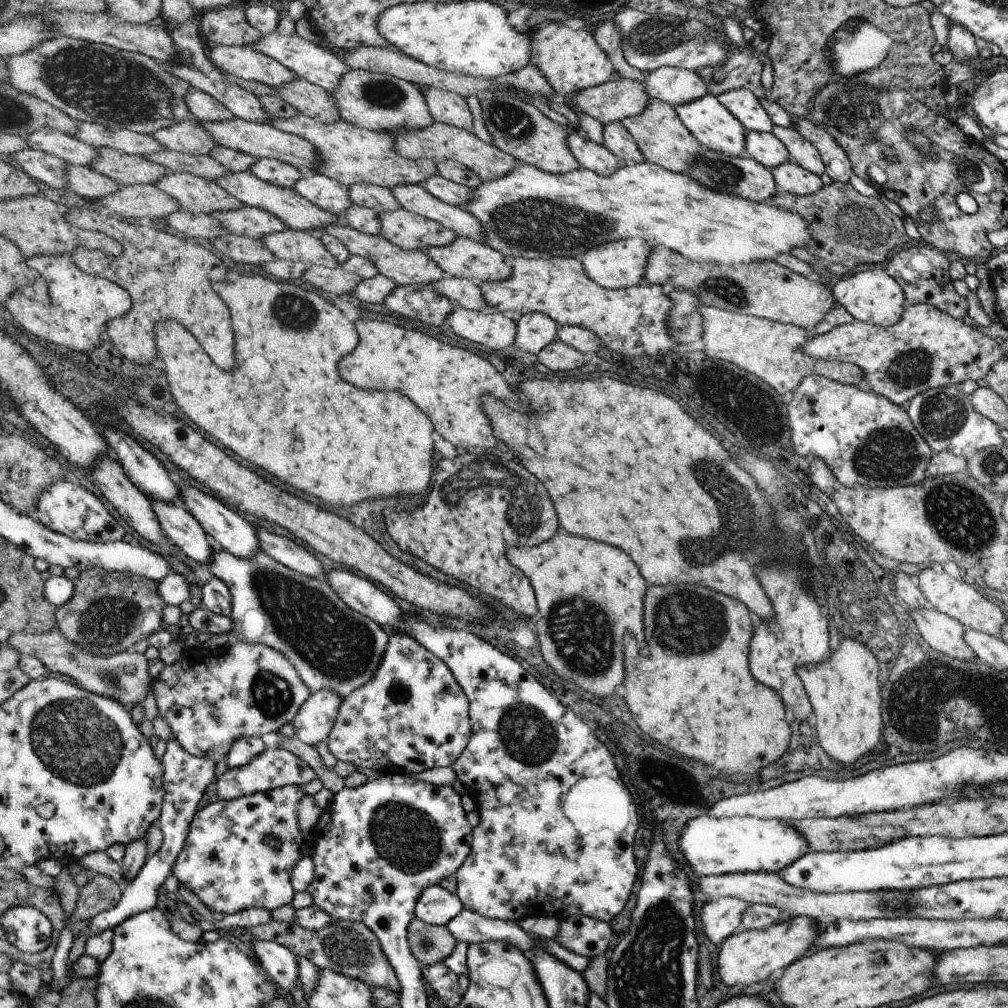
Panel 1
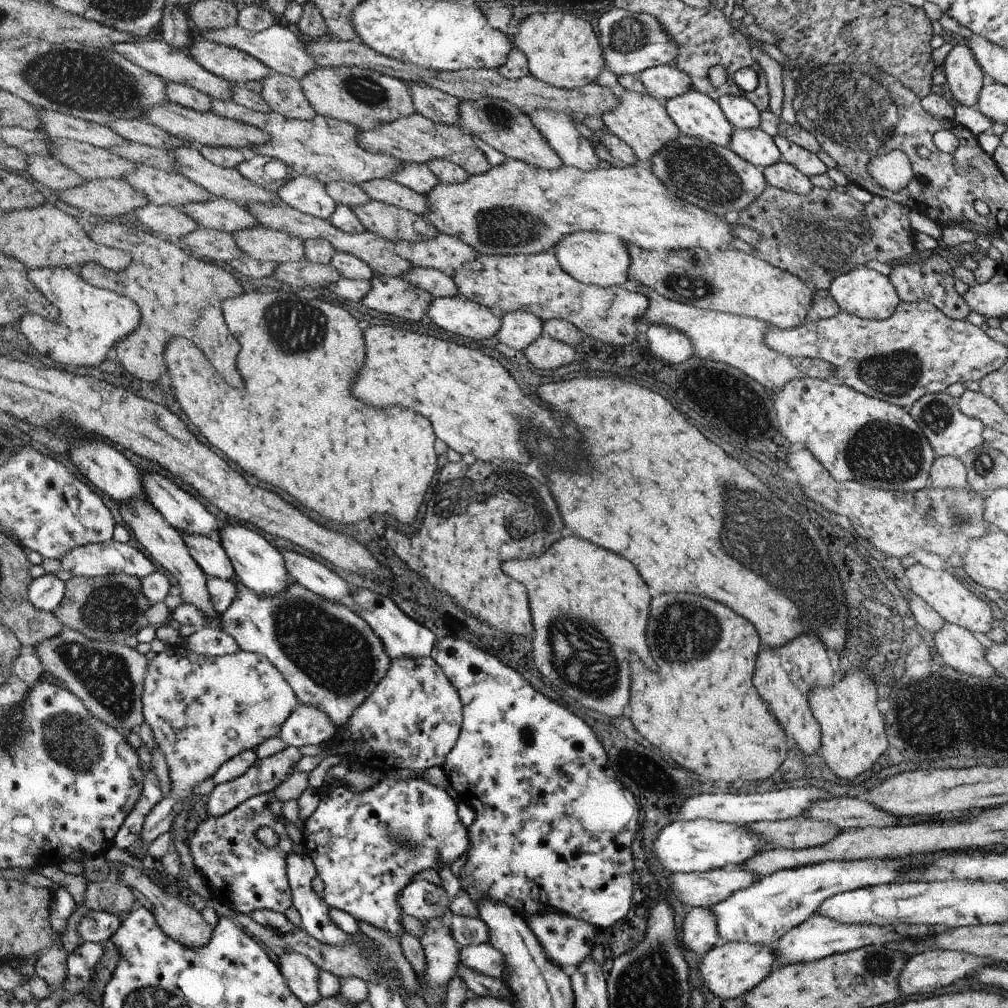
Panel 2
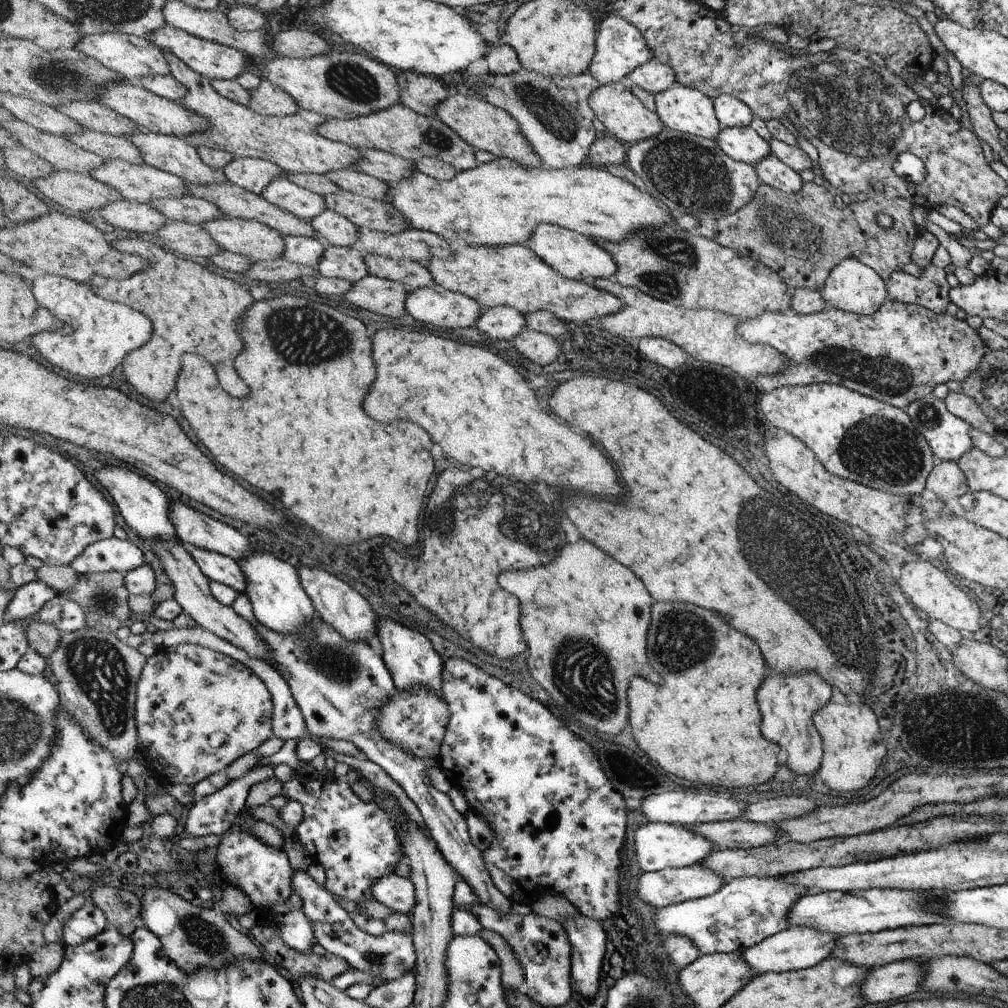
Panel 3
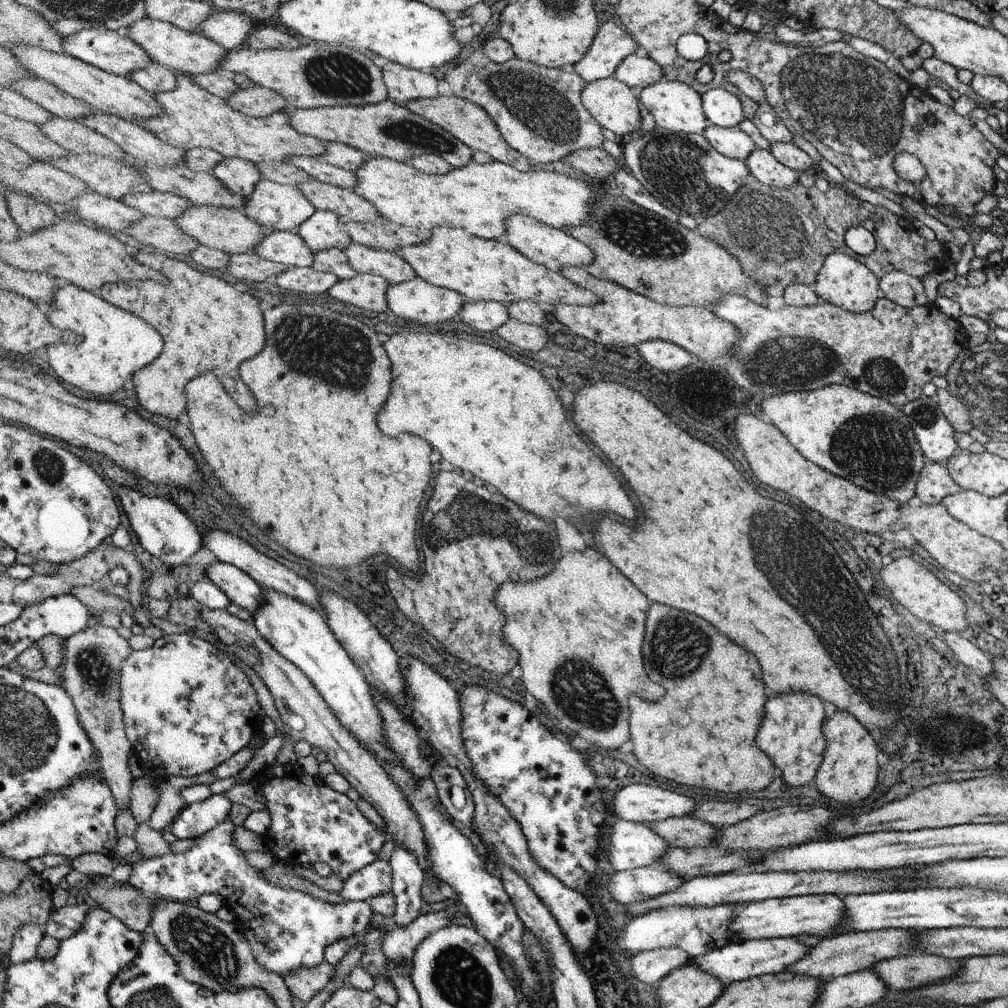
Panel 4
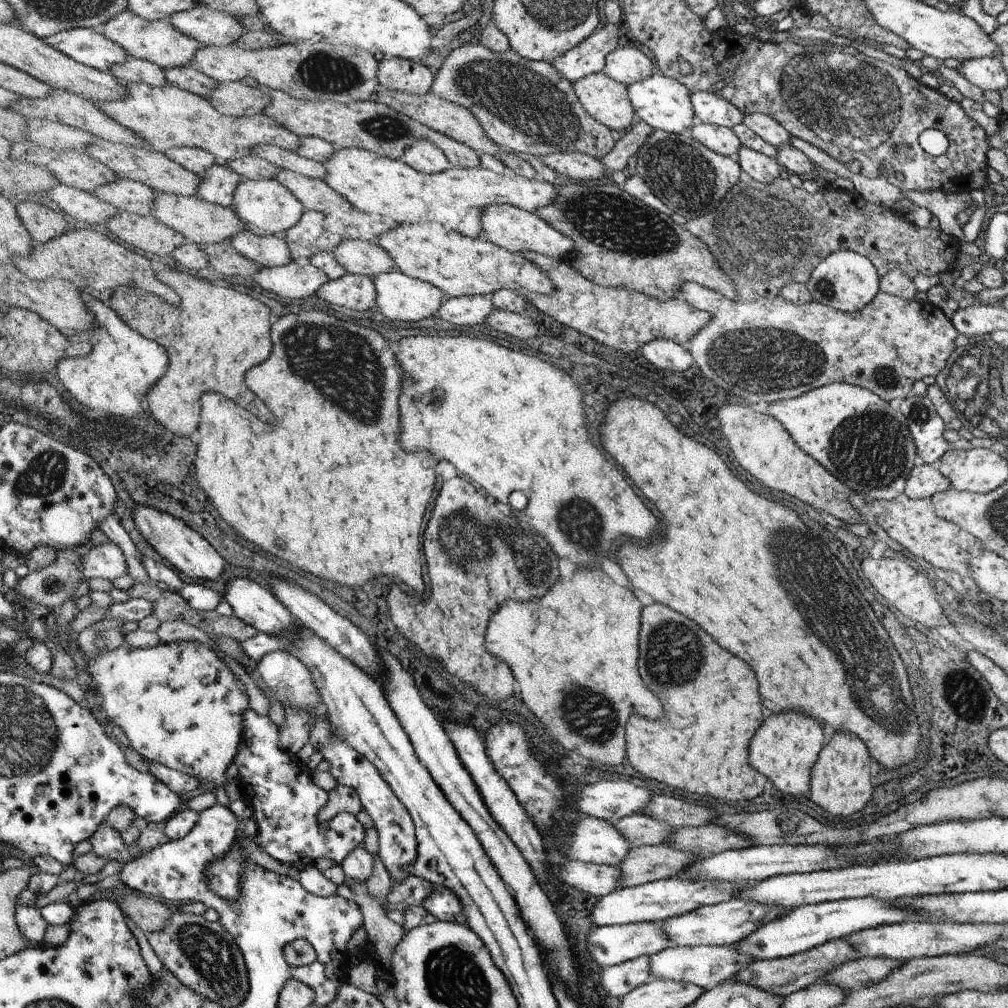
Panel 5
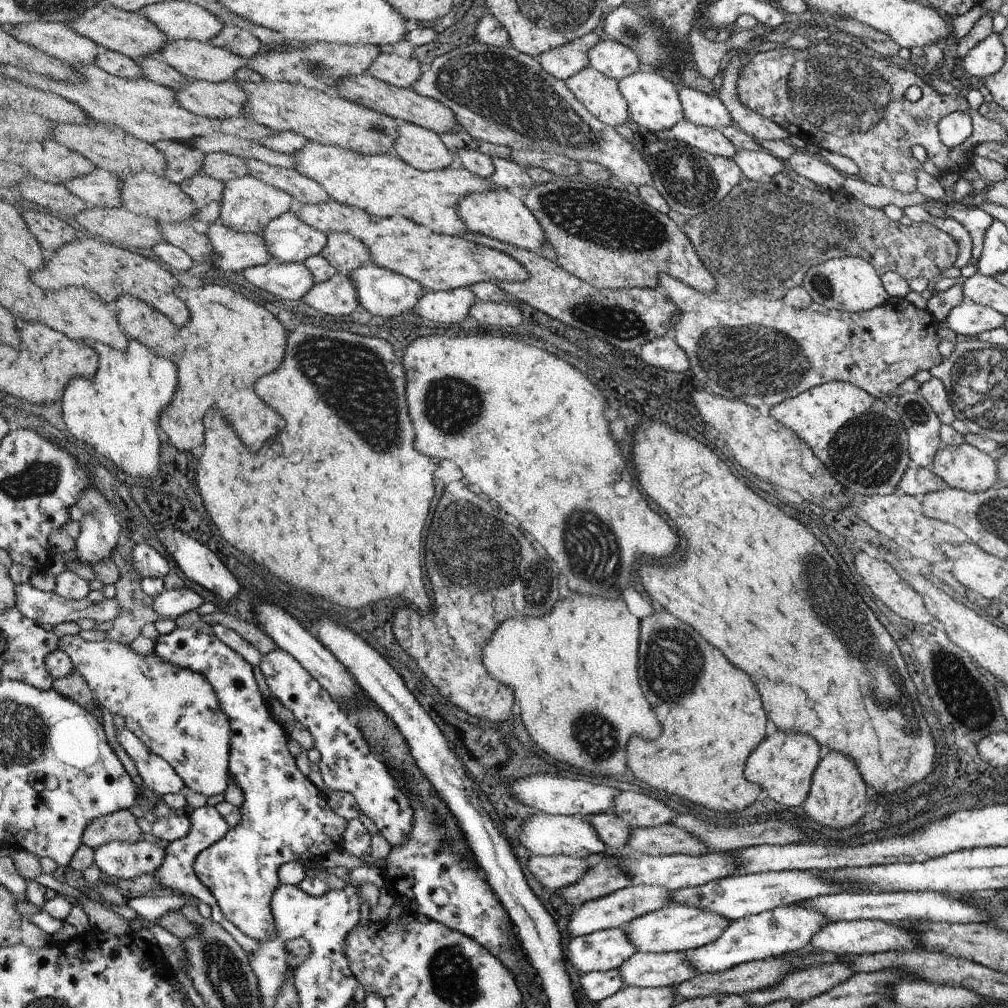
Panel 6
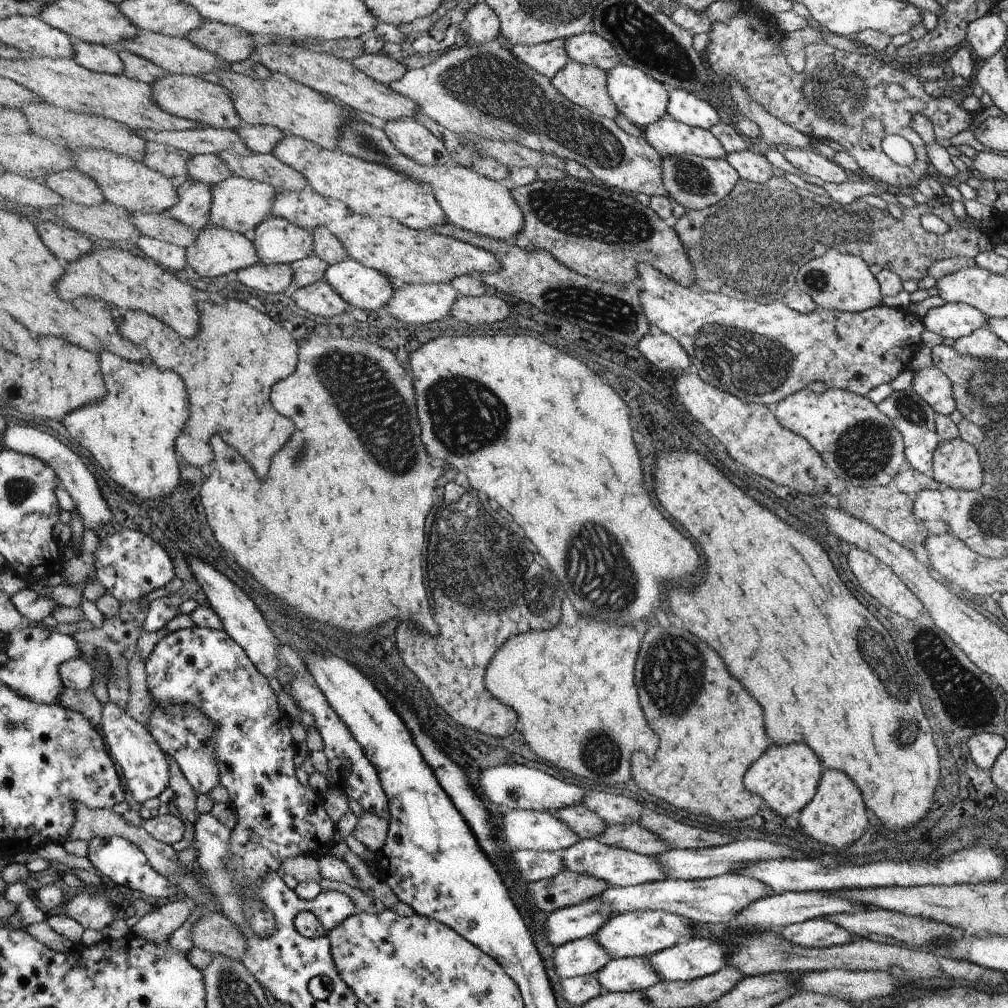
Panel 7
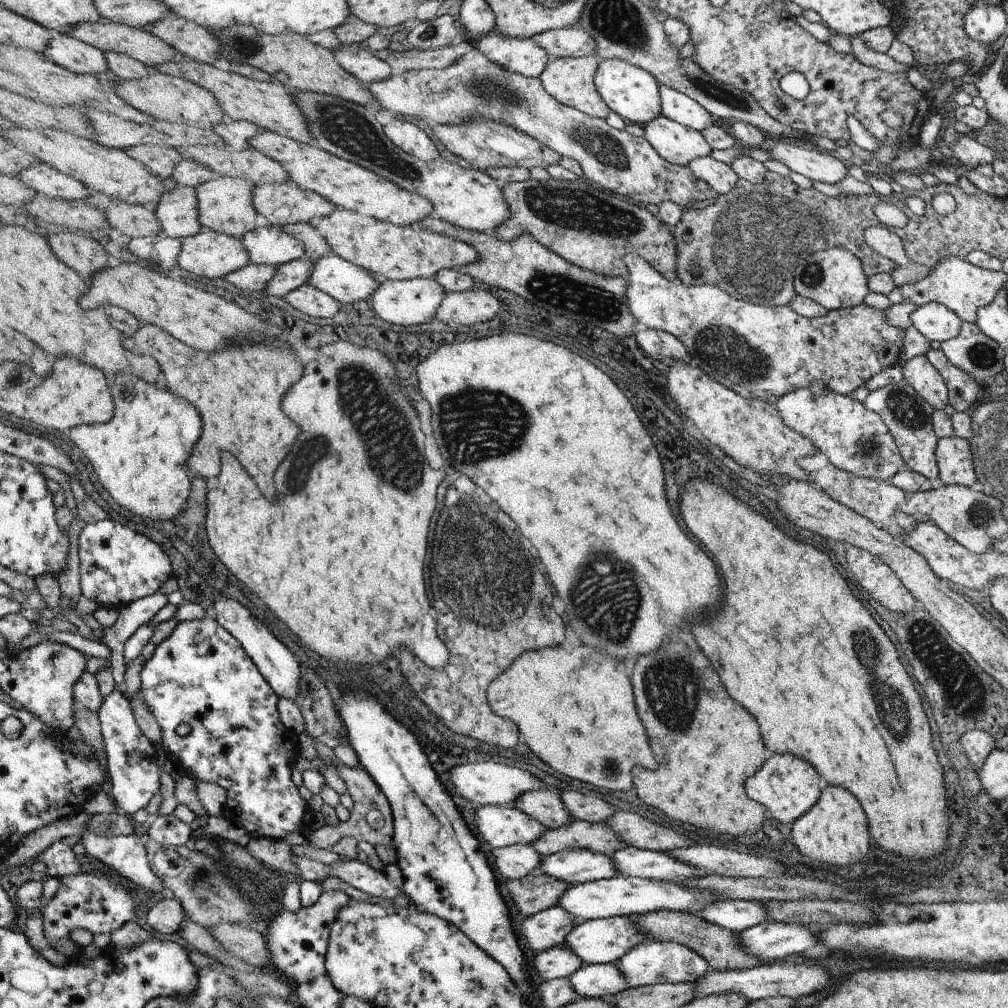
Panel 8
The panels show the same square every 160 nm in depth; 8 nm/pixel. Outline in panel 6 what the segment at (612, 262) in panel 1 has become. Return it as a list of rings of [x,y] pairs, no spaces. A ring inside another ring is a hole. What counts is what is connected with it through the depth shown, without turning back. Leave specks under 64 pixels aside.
[[[495,186],[488,194],[474,193],[464,197],[459,202],[459,214],[467,223],[468,231],[485,234],[499,241],[539,253],[542,246],[547,244],[547,233],[539,223],[539,219],[523,203],[520,194],[509,189]]]

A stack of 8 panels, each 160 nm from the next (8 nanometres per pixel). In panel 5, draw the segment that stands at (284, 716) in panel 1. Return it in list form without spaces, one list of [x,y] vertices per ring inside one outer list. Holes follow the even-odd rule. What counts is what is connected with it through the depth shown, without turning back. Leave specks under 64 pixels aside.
[[[128,640],[124,646],[119,647],[115,651],[95,657],[88,663],[87,670],[92,674],[92,678],[96,682],[96,688],[104,695],[105,709],[109,714],[109,718],[114,724],[117,724],[123,729],[131,741],[131,746],[138,754],[141,754],[150,763],[160,763],[181,773],[191,774],[200,778],[200,787],[207,789],[208,792],[215,793],[216,788],[225,782],[227,779],[225,772],[232,763],[232,760],[234,760],[234,756],[238,754],[238,744],[240,744],[240,738],[242,738],[243,714],[249,708],[248,696],[246,696],[246,688],[244,688],[242,681],[236,678],[236,674],[232,674],[232,670],[222,662],[222,658],[218,656],[218,653],[211,646],[200,643],[199,641],[179,641],[160,643],[158,646],[149,649],[139,649],[136,647],[133,648]]]

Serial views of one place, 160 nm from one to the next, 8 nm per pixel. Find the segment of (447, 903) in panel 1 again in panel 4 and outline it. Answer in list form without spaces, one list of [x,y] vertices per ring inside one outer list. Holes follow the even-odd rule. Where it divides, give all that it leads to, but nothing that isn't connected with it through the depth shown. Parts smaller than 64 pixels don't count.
[[[378,859],[361,871],[351,874],[343,884],[342,898],[349,901],[368,901],[393,890],[392,867]]]

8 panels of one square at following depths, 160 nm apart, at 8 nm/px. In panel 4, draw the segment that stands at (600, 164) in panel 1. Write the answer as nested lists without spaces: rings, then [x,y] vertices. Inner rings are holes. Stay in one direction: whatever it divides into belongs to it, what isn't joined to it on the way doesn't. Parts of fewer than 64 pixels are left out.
[[[480,48],[472,52],[464,62],[460,61],[456,68],[448,71],[445,80],[456,96],[483,107],[495,119],[507,142],[533,163],[562,161],[575,150],[602,147],[604,136],[599,121],[582,101],[582,92],[588,83],[572,67],[549,69],[516,56],[504,64],[495,63]]]

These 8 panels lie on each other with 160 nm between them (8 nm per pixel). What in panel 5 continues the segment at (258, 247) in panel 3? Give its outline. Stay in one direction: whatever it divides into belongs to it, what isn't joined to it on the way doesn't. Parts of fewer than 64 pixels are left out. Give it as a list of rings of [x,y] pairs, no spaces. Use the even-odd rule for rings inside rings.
[[[156,192],[156,196],[152,215],[176,230],[176,232],[183,234],[187,242],[194,242],[198,245],[229,242],[235,235],[246,230],[245,224],[237,218],[231,207],[223,207],[222,205],[211,203],[196,195],[183,197]]]

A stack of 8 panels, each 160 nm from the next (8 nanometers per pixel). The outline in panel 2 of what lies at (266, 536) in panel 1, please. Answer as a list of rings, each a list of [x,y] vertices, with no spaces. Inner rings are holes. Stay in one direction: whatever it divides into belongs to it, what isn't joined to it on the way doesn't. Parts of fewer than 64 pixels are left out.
[[[284,549],[281,554],[285,560],[287,574],[292,580],[332,602],[349,604],[350,588],[322,562],[292,550]]]

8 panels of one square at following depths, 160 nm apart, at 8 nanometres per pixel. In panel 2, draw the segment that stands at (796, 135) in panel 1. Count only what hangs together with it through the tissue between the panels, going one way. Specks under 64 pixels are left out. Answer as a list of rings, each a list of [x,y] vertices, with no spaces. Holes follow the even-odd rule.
[[[776,135],[774,141],[775,145],[782,151],[781,160],[789,162],[806,176],[825,174],[829,171],[830,162],[824,156],[798,146],[784,135]]]

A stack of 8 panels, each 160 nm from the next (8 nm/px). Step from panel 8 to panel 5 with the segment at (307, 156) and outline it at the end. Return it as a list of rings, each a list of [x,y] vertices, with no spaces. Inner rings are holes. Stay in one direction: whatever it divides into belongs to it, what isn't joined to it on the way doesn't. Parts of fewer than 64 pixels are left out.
[[[342,149],[336,152],[323,164],[327,170],[326,184],[339,191],[352,206],[362,212],[390,216],[396,222],[414,223],[440,223],[444,228],[458,231],[460,234],[477,238],[483,232],[483,210],[490,205],[509,204],[520,207],[525,211],[536,213],[538,209],[552,204],[559,197],[559,182],[550,183],[542,179],[527,179],[514,172],[498,174],[496,171],[484,168],[450,167],[442,173],[426,174],[417,171],[402,159],[386,158],[368,149]]]

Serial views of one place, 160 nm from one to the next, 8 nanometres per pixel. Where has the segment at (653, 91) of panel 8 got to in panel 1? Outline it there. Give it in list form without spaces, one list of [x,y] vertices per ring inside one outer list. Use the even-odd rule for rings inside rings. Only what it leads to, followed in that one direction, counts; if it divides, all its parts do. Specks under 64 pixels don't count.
[[[708,93],[701,99],[674,108],[678,111],[684,126],[687,126],[687,129],[695,135],[701,145],[707,146],[710,150],[716,152],[731,154],[734,157],[744,156],[747,140],[746,127],[715,95]]]

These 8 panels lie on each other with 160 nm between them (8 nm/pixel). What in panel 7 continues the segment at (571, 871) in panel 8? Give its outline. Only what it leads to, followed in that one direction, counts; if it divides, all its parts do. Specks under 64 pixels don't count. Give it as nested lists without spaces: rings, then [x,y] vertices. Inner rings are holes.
[[[583,839],[571,848],[560,852],[565,868],[577,873],[586,873],[604,879],[610,886],[635,887],[644,883],[658,882],[668,879],[663,866],[655,856],[638,854],[626,849],[602,844],[596,839]]]

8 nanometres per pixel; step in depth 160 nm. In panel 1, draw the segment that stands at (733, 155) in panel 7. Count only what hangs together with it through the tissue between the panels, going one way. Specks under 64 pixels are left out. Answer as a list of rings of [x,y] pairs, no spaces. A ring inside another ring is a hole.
[[[792,160],[778,166],[773,173],[777,187],[793,195],[811,195],[824,186],[817,174]]]

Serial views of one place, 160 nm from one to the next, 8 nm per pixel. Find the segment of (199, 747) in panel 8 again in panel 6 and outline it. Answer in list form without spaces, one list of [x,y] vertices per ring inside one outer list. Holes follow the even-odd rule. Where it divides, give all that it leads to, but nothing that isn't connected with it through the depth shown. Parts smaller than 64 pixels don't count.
[[[180,627],[156,639],[154,654],[180,668],[206,676],[219,695],[222,709],[231,720],[230,773],[244,794],[244,802],[239,808],[241,821],[226,837],[199,854],[195,861],[195,873],[215,895],[223,914],[245,935],[257,941],[273,939],[276,929],[270,904],[280,884],[278,868],[290,860],[304,864],[320,861],[328,852],[343,849],[343,834],[346,833],[348,820],[332,810],[328,795],[320,790],[320,786],[316,786],[316,782],[312,782],[312,778],[308,778],[308,774],[304,774],[304,770],[300,770],[300,762],[296,762],[288,748],[292,734],[288,734],[288,726],[280,722],[276,714],[272,714],[272,702],[268,702],[268,694],[260,690],[260,674],[256,674],[256,666],[248,663],[247,659],[210,631],[204,633]]]

